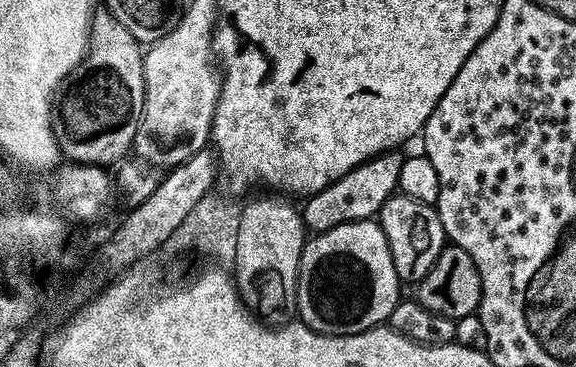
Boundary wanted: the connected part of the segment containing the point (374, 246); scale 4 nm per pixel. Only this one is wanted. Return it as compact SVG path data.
M364 220L361 222L346 222L340 226L334 226L328 230L316 233L308 237L303 244L303 255L299 261L299 288L297 291L297 314L309 328L313 328L322 334L356 334L362 330L368 330L374 326L382 326L388 321L393 308L401 301L401 283L397 276L397 268L393 268L393 256L389 252L389 240L385 240L385 232L379 227L378 221Z

